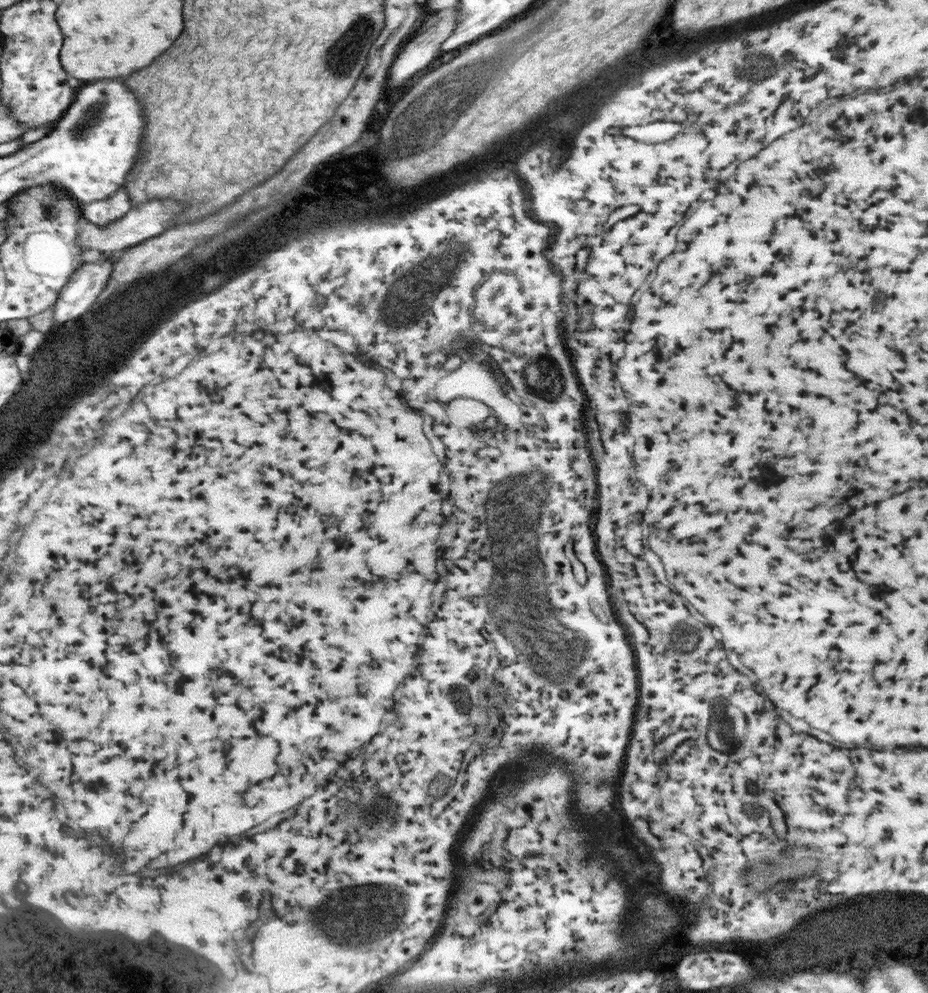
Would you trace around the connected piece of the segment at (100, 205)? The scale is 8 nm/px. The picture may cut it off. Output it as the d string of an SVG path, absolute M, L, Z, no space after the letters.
M125 185L114 196L110 196L110 199L82 204L82 209L84 209L85 219L90 219L98 226L110 226L116 220L124 218L133 209L133 204L128 186Z

